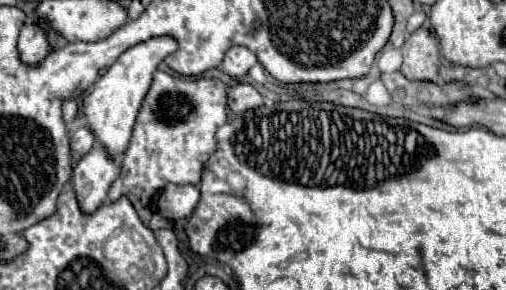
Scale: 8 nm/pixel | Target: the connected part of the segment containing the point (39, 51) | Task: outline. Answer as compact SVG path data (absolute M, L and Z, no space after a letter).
M24 25L18 37L18 53L20 61L26 65L40 65L40 61L48 55L48 39L46 39L46 29L40 25Z

